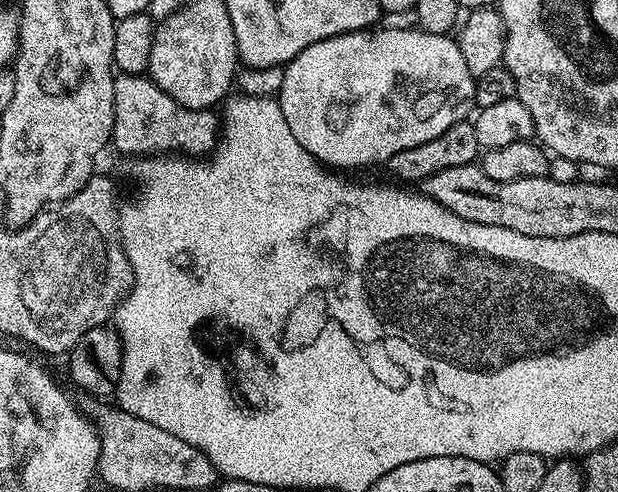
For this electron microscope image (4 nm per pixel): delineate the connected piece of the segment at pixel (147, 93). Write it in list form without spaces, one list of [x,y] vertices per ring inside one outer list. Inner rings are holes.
[[[118,74],[113,80],[113,104],[115,105],[115,117],[113,118],[112,146],[118,147],[125,155],[132,157],[156,157],[176,153],[190,157],[205,157],[216,147],[219,138],[219,119],[213,116],[212,110],[196,111],[190,107],[179,105],[159,85],[155,85],[152,79],[145,75]]]

